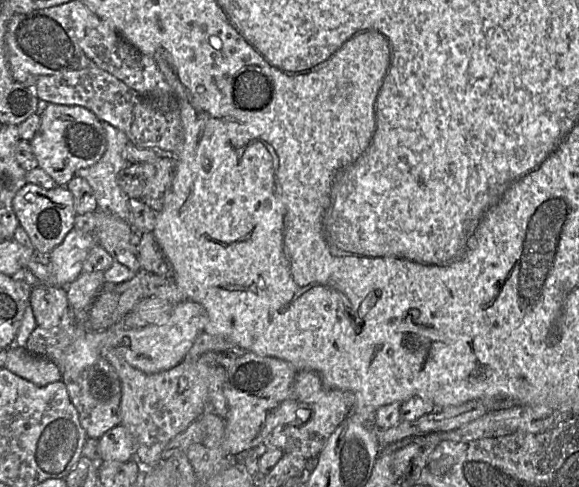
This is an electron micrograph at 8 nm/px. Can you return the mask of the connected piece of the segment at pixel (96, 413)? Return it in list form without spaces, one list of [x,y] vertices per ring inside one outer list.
[[[101,357],[93,366],[70,380],[62,380],[71,402],[78,411],[79,421],[89,438],[99,439],[105,432],[121,424],[121,382],[109,361]]]

